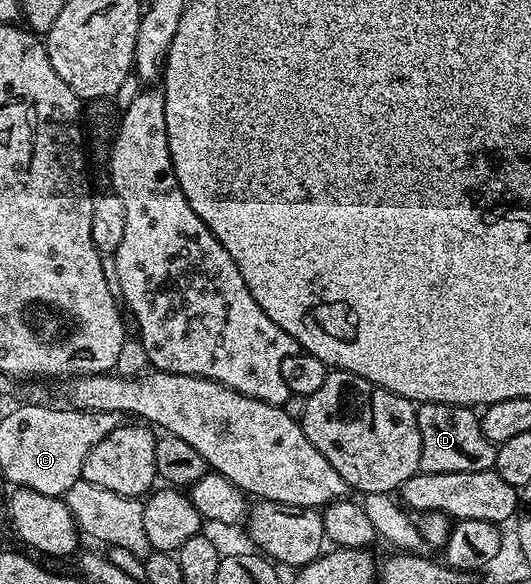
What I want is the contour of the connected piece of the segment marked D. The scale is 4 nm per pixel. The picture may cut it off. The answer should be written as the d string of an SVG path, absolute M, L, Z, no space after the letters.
M423 403L417 407L421 438L421 471L424 473L471 473L497 466L497 447L483 437L481 420L472 407L450 403Z

